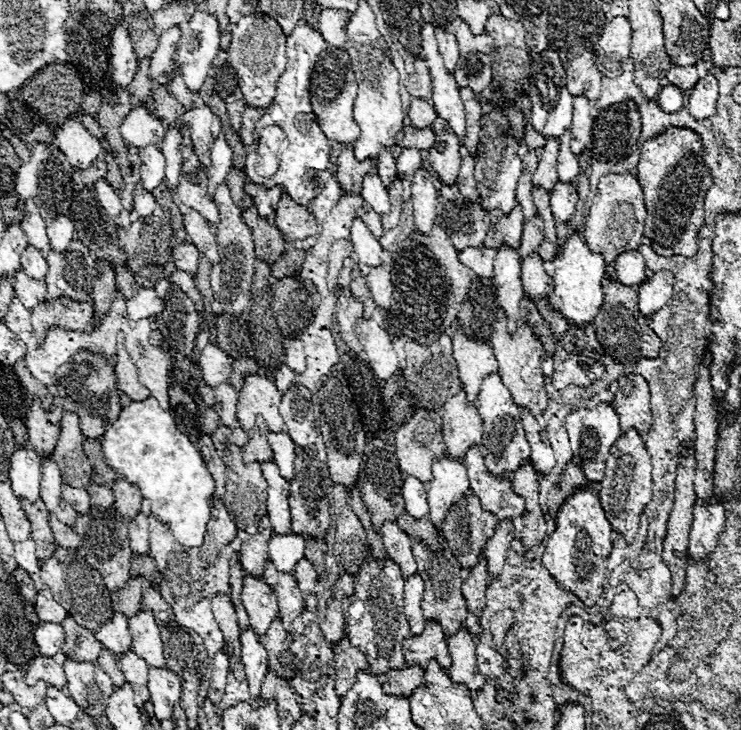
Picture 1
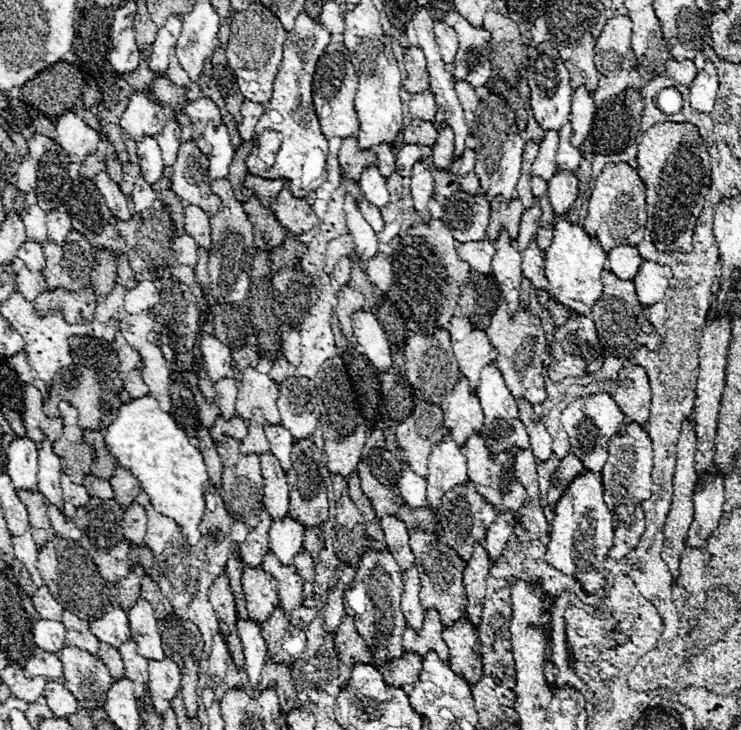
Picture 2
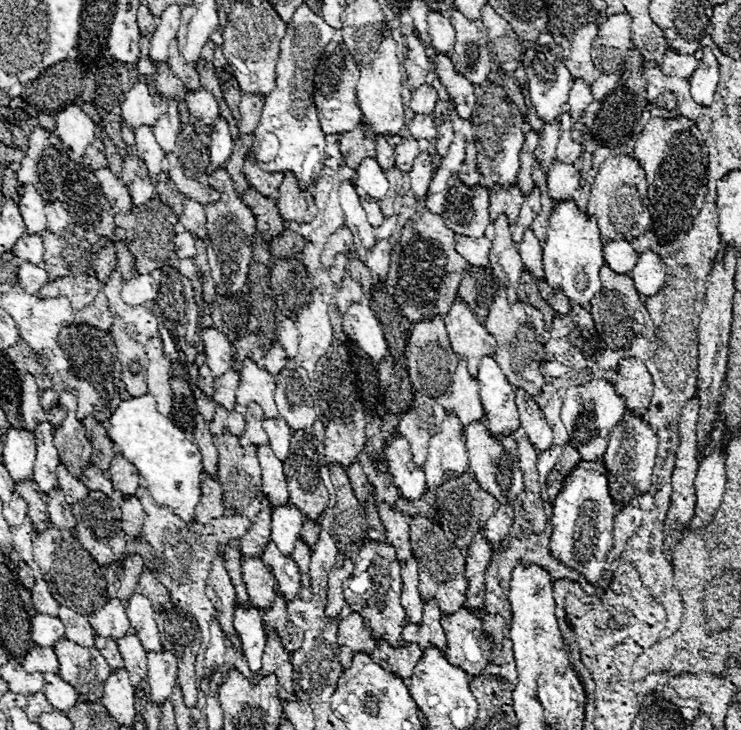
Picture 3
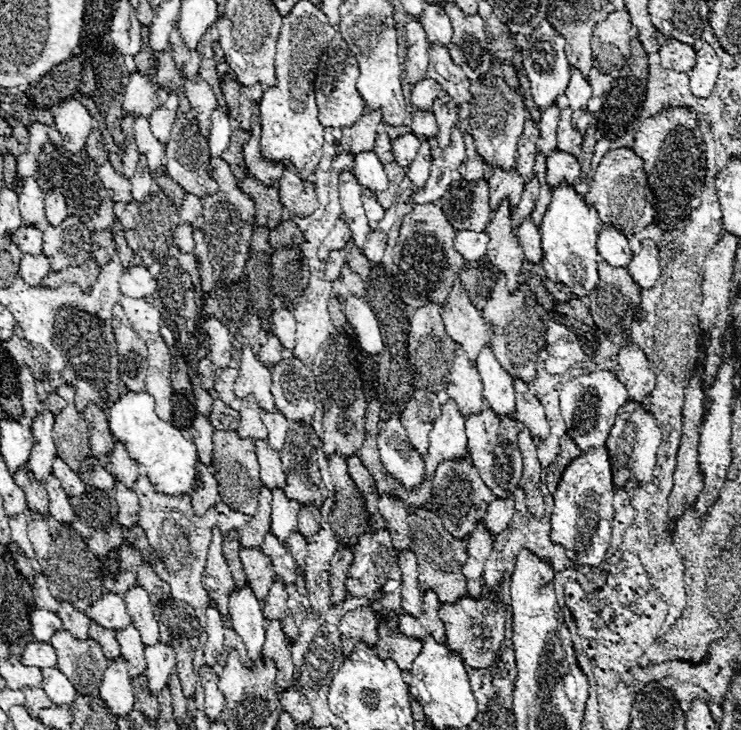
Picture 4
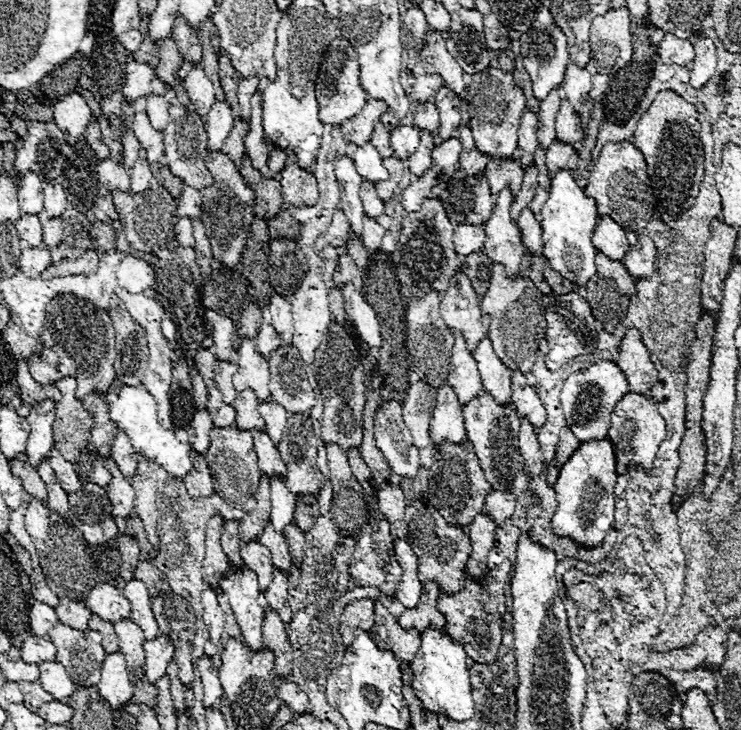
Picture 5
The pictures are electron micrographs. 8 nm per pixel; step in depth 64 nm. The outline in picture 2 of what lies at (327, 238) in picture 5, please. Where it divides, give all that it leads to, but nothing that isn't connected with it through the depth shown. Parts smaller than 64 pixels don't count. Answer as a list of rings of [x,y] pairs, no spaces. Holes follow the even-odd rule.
[[[344,234],[340,238],[330,240],[330,244],[326,248],[326,260],[324,260],[326,268],[324,270],[330,274],[340,256],[352,256],[352,254],[354,254],[354,242],[352,242],[350,234]]]

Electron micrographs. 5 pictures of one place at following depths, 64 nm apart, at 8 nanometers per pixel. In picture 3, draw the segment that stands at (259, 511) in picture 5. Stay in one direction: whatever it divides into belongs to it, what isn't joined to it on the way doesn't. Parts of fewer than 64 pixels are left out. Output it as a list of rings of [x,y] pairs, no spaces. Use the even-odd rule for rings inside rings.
[[[262,496],[262,508],[258,512],[258,518],[238,542],[244,556],[262,556],[264,546],[270,542],[270,502],[266,496]]]

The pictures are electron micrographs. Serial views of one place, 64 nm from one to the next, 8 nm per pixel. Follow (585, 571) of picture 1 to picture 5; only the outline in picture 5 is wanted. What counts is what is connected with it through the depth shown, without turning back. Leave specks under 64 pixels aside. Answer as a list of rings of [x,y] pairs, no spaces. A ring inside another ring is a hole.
[[[608,436],[580,444],[560,468],[558,480],[554,484],[558,498],[558,508],[552,516],[554,532],[566,534],[586,546],[598,546],[610,530],[610,496],[614,496],[616,478],[616,454]]]

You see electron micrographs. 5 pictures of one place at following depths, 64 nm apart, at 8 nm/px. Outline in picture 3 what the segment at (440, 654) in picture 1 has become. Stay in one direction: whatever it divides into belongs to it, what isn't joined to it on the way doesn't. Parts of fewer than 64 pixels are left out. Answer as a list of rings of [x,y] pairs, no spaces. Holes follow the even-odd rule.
[[[428,600],[424,604],[424,620],[422,624],[412,624],[408,622],[404,628],[402,628],[402,640],[404,642],[414,642],[422,648],[426,648],[428,644],[434,644],[438,646],[442,652],[446,652],[446,634],[444,634],[444,628],[440,624],[440,608],[434,600]]]

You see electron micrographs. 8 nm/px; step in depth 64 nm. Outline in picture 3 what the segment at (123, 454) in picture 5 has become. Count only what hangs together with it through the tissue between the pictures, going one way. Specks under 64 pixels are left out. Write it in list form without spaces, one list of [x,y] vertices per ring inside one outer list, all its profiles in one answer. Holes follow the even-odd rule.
[[[116,454],[112,458],[112,466],[108,468],[108,476],[110,476],[114,488],[122,496],[134,496],[136,494],[136,488],[140,484],[140,474],[138,474],[138,470],[134,470],[134,464],[124,460],[122,454]]]

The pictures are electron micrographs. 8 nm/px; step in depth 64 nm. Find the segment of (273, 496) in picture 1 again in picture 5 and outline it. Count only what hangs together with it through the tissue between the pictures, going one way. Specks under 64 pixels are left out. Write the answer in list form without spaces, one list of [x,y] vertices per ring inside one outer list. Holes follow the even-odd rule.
[[[256,434],[254,436],[254,450],[258,454],[258,466],[262,472],[266,472],[268,476],[274,476],[276,472],[280,476],[286,474],[286,464],[284,464],[276,444],[270,440],[268,434]]]

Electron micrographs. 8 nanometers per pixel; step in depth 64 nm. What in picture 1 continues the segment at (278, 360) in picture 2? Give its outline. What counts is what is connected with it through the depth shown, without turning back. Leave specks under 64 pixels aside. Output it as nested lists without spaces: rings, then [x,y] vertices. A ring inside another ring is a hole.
[[[280,364],[280,366],[276,368],[276,372],[274,372],[274,384],[276,384],[276,388],[278,388],[280,392],[286,392],[286,390],[290,388],[294,376],[296,376],[296,374],[294,374],[292,368],[288,368],[286,364]]]

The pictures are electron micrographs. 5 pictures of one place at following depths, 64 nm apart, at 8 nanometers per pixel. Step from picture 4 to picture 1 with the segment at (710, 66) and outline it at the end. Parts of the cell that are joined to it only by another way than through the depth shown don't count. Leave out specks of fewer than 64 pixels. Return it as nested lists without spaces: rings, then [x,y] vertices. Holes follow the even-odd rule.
[[[708,72],[690,90],[690,96],[688,96],[690,114],[696,120],[702,120],[702,118],[712,116],[716,112],[716,100],[718,100],[718,80],[714,78],[714,74]]]

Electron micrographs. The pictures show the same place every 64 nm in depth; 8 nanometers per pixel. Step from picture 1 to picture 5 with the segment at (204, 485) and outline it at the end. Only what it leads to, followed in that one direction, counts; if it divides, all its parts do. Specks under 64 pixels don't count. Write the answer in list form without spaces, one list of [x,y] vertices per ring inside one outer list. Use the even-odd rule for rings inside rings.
[[[122,386],[120,392],[114,394],[110,400],[110,418],[118,424],[118,430],[124,430],[130,436],[134,450],[138,454],[148,456],[150,460],[156,460],[172,476],[178,476],[182,480],[190,472],[190,466],[192,466],[192,458],[190,458],[192,448],[188,444],[180,442],[172,430],[164,430],[158,424],[156,414],[158,414],[156,412],[156,398],[150,392],[146,392],[144,388]]]

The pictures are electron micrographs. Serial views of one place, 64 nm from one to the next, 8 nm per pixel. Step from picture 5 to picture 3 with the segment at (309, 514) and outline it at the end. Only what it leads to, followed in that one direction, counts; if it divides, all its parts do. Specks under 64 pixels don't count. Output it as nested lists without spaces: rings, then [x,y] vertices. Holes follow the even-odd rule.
[[[304,518],[304,522],[302,522],[302,540],[304,540],[310,548],[316,544],[318,534],[320,534],[320,524],[318,524],[318,520],[308,520],[308,518]]]

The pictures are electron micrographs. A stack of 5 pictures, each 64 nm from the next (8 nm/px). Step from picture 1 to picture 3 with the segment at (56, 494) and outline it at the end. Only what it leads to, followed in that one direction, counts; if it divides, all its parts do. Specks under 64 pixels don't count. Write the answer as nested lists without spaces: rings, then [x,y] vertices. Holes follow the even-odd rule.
[[[50,422],[38,424],[34,430],[36,440],[36,462],[34,462],[34,482],[40,486],[42,492],[48,492],[58,484],[56,480],[56,466],[60,462],[58,452],[52,444],[52,426]]]

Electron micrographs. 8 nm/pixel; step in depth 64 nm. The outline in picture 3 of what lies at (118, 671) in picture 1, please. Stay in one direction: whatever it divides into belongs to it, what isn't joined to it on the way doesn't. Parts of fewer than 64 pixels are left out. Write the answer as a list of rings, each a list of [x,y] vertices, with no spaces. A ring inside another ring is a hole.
[[[94,632],[94,644],[100,650],[100,654],[106,656],[106,662],[110,664],[110,668],[122,668],[122,656],[114,638],[104,638],[104,636],[98,636],[98,632]]]

